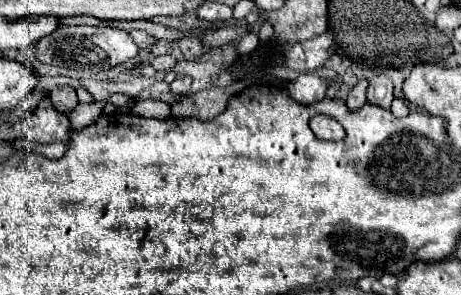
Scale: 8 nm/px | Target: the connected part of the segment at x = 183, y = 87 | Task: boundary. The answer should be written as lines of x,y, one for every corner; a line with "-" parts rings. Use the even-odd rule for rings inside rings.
188,75
186,77
178,77
170,85
170,93
174,93
174,95
186,95
190,91
190,83
192,83
192,79

